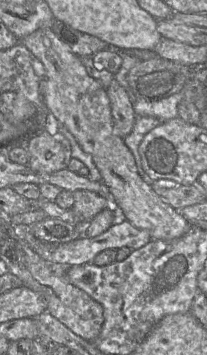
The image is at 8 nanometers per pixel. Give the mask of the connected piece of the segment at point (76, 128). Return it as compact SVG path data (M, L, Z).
M49 27L38 29L19 41L43 64L40 91L49 114L61 122L76 138L82 149L92 156L102 175L102 182L112 194L112 206L118 210L118 219L127 219L135 227L148 231L152 239L155 240L173 240L186 234L191 224L181 215L180 211L174 209L161 198L138 173L133 153L115 131L111 103L106 89L90 76L82 59L73 53L68 45L61 41Z

